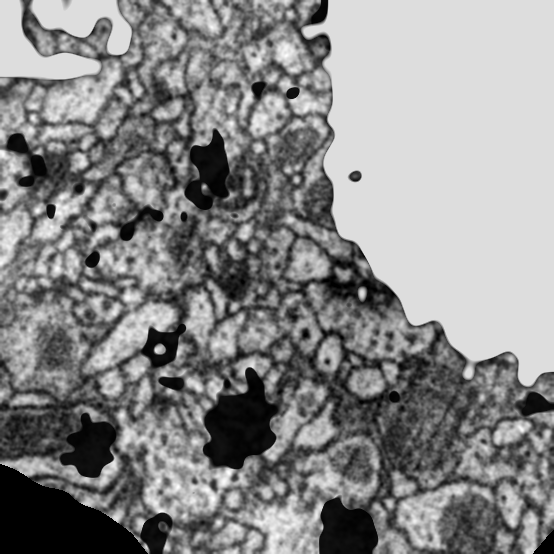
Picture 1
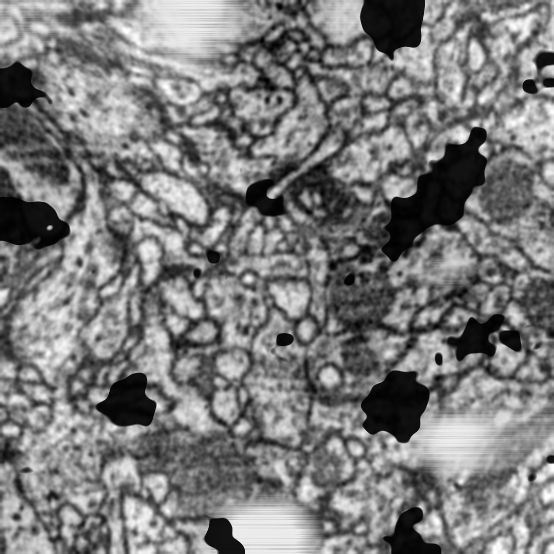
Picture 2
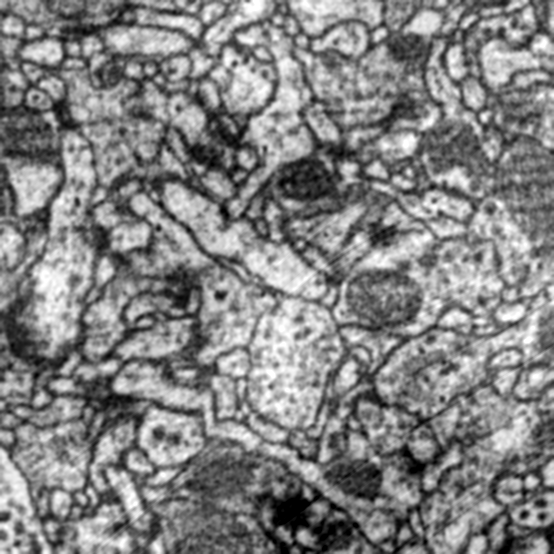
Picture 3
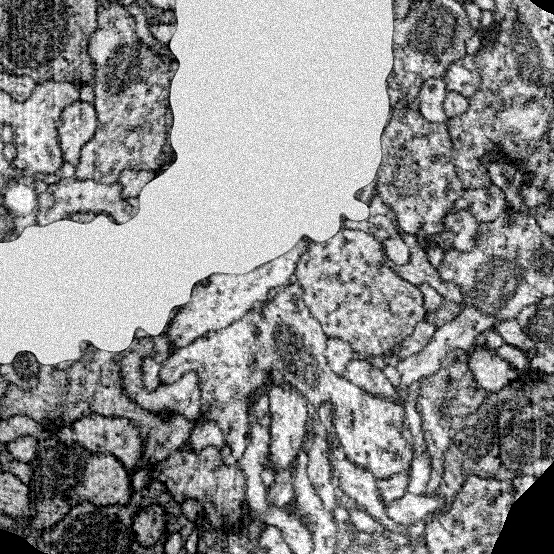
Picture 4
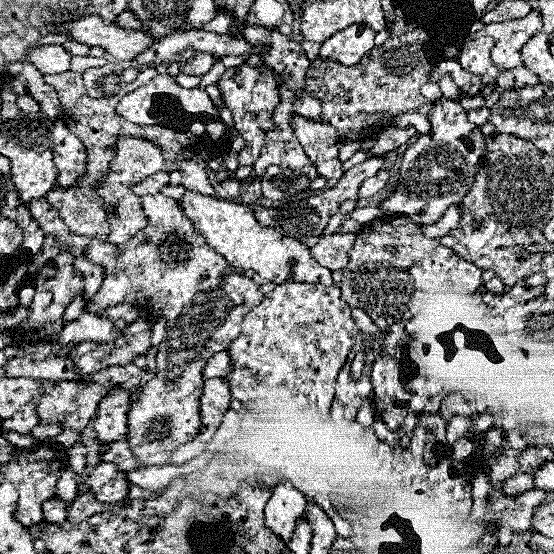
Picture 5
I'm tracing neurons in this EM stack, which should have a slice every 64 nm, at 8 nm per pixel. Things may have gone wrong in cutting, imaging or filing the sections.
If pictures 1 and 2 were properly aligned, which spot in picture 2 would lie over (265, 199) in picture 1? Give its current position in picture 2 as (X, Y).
(328, 233)

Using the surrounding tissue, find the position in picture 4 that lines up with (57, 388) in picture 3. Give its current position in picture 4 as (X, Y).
(293, 517)

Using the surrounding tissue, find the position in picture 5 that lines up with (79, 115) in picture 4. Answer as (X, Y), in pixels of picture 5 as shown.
(361, 46)

